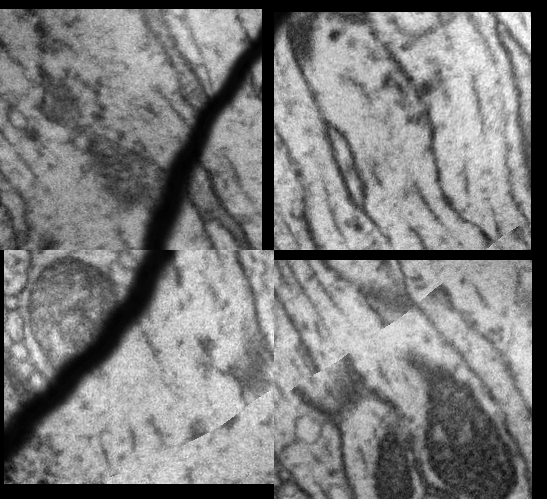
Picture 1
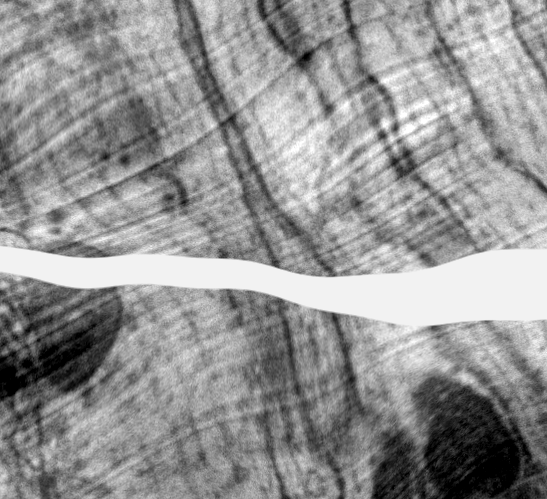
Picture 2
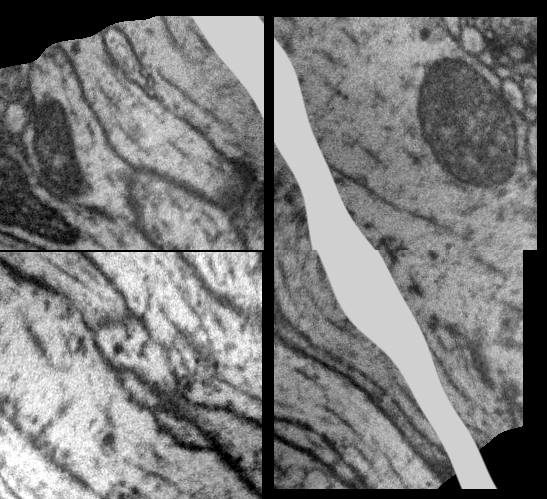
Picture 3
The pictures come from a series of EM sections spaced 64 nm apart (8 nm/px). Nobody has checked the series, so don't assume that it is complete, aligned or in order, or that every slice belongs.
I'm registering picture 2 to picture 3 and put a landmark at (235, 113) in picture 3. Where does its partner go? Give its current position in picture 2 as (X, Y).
(228, 412)

